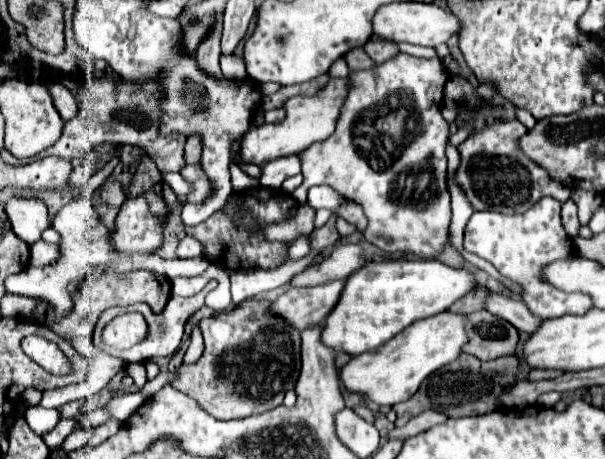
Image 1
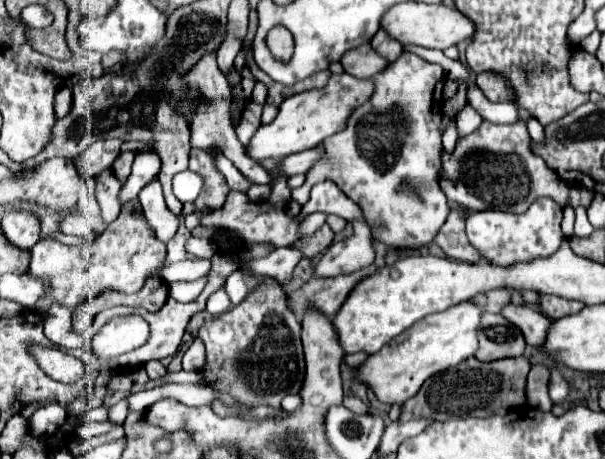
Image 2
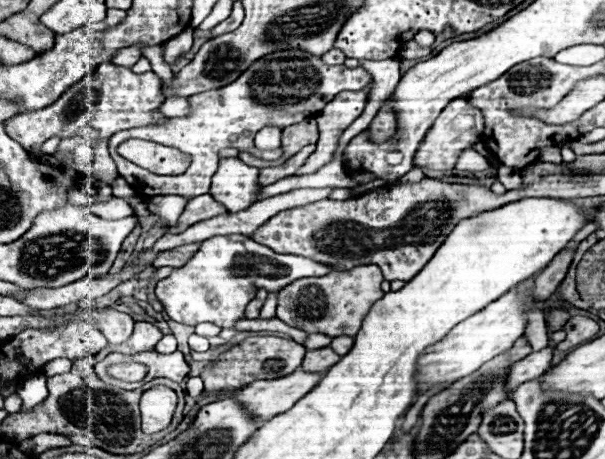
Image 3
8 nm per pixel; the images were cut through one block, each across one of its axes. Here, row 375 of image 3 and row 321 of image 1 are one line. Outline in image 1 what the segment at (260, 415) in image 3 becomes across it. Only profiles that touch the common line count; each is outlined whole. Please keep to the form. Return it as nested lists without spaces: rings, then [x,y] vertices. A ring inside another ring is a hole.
[[[342,280],[314,288],[292,288],[284,292],[276,302],[272,302],[272,312],[288,320],[298,330],[304,330],[328,318],[330,310],[340,300],[342,288]]]

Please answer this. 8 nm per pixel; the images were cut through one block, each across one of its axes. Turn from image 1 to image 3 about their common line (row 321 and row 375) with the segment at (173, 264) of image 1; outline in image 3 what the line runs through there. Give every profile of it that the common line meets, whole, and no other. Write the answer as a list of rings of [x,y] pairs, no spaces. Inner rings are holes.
[[[58,358],[58,360],[52,360],[52,362],[48,362],[48,364],[44,366],[44,374],[46,374],[46,376],[64,374],[64,372],[70,370],[70,366],[72,366],[72,360],[68,360],[68,358]]]

